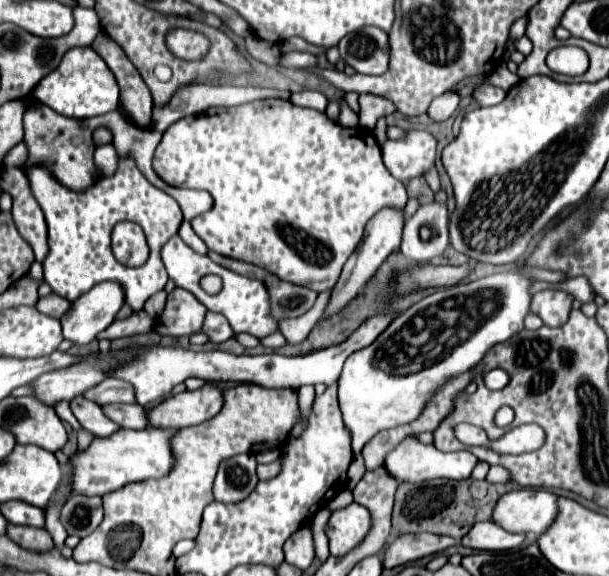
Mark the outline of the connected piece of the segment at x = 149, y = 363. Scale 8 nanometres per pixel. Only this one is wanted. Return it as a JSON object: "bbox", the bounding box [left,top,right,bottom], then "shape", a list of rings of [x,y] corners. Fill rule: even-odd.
{"bbox":[109,312,399,406],"shape":[[[391,312],[391,314],[373,316],[373,318],[365,320],[345,342],[341,342],[337,346],[329,346],[329,348],[309,354],[309,356],[279,356],[279,354],[235,356],[235,354],[219,352],[219,350],[193,352],[193,350],[185,350],[185,348],[177,348],[177,346],[153,346],[151,350],[141,352],[141,356],[137,360],[115,368],[109,376],[131,382],[135,386],[135,396],[141,406],[147,406],[161,398],[167,398],[171,394],[171,390],[177,384],[185,382],[189,376],[197,376],[203,380],[253,382],[253,384],[259,384],[265,388],[301,388],[303,384],[317,384],[317,382],[323,382],[329,386],[341,376],[341,368],[343,368],[345,360],[353,352],[373,344],[377,340],[377,336],[387,328],[387,324],[391,324],[391,320],[395,320],[395,316],[399,316],[399,314]]]}

